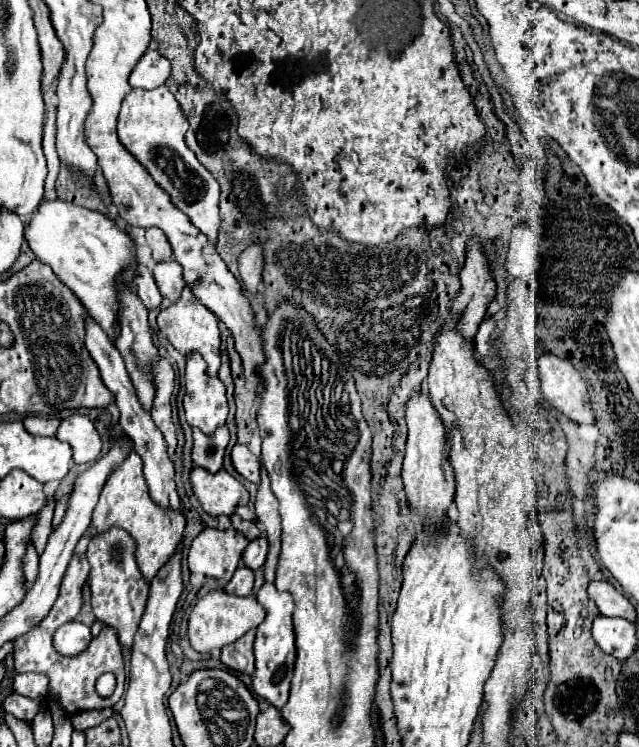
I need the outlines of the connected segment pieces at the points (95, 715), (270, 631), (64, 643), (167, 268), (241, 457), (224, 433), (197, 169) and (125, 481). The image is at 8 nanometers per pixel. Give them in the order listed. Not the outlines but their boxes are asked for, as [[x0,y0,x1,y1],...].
[[74,709,112,731],[252,583,296,709],[54,621,92,657],[154,261,184,303],[232,445,260,483],[192,425,228,473],[118,85,220,243],[90,451,186,583]]

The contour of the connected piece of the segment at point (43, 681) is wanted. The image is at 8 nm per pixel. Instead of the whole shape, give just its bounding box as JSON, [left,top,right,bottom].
[14,673,48,699]

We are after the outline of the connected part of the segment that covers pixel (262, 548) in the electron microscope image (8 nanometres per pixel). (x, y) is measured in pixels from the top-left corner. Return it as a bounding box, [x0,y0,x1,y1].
[242,537,268,571]

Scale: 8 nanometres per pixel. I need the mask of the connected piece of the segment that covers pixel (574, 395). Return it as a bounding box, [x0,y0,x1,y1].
[532,353,594,423]

